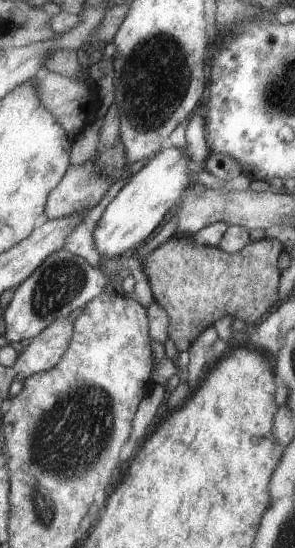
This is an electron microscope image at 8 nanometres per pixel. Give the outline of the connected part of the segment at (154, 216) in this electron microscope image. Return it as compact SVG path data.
M166 145L127 180L126 185L112 199L112 203L106 207L94 229L94 245L103 259L115 259L131 254L158 229L166 213L182 201L184 191L192 187L192 169L188 165L190 157L187 151Z

